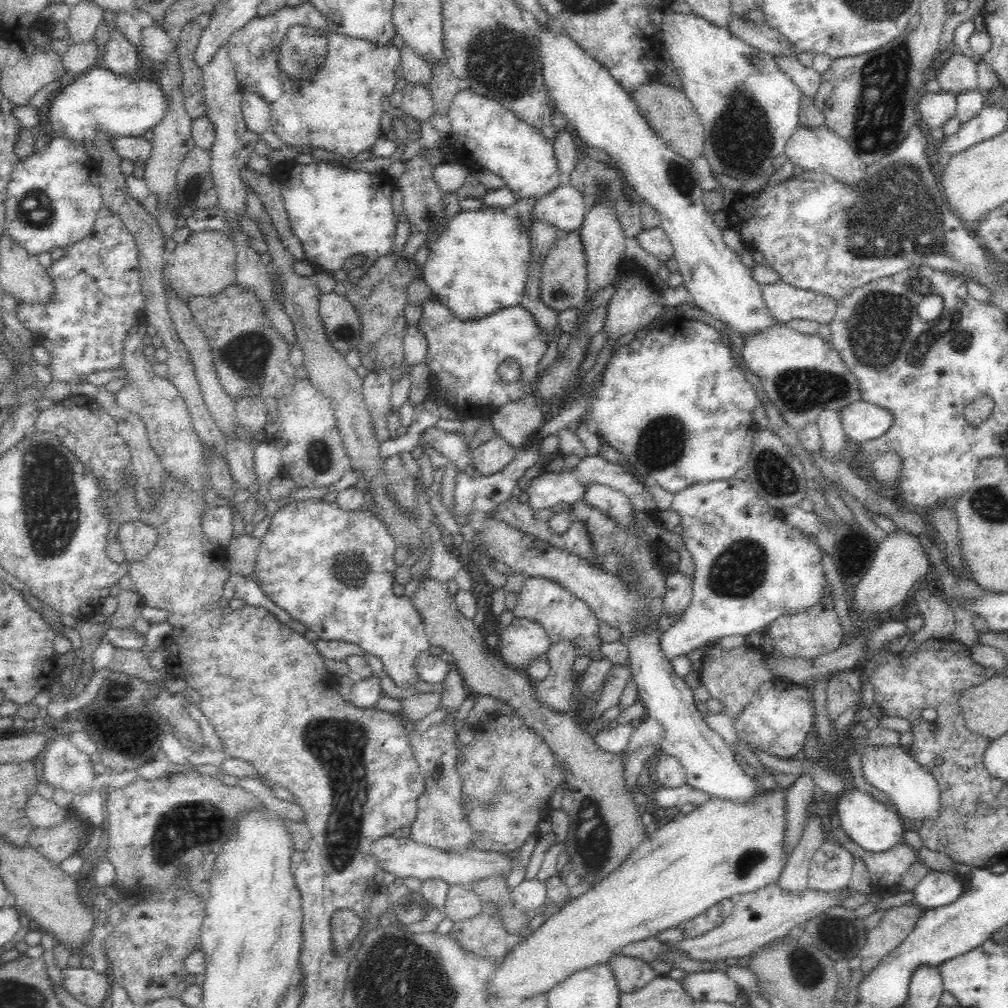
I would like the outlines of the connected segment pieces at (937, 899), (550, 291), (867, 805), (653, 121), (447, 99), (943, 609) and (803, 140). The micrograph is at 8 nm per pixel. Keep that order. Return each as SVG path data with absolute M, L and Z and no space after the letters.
M929 871L929 874L912 890L914 903L923 909L946 906L964 893L962 879L942 871Z
M568 231L563 237L558 237L548 250L548 257L540 282L540 297L544 305L552 308L557 313L568 308L578 308L585 300L587 286L587 261L584 254L584 243L580 231Z
M858 789L844 793L837 798L835 812L840 817L841 830L846 832L850 839L864 849L872 852L884 852L898 843L904 842L905 827L897 812L878 801L870 794Z
M652 80L640 85L631 92L632 100L639 108L640 114L648 121L656 136L660 138L668 148L672 149L680 157L694 159L703 155L703 124L700 122L694 105L688 100L685 92L672 86Z
M446 63L430 66L433 71L428 87L432 93L434 113L446 116L455 94L459 91L459 78L456 78Z
M923 584L916 589L913 596L919 606L924 624L919 631L913 634L904 650L895 654L900 658L911 656L920 644L929 639L941 640L944 636L951 635L955 629L954 611L937 593L931 594Z
M799 124L794 134L788 139L785 154L793 164L801 166L804 171L824 171L846 185L857 187L864 180L866 164L856 156L846 139L832 132L832 129L825 124L815 127Z

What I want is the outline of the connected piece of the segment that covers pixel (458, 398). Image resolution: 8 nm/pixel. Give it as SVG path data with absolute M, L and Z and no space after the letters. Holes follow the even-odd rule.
M436 296L422 305L422 318L418 328L427 337L428 349L425 363L430 369L429 392L434 400L446 404L458 411L461 418L480 418L489 415L498 407L515 402L526 396L529 384L536 378L539 362L548 349L547 333L541 330L534 316L524 306L512 306L498 310L495 314L480 320L456 319ZM504 360L515 360L520 367L519 377L512 382L502 380L498 375L498 366Z

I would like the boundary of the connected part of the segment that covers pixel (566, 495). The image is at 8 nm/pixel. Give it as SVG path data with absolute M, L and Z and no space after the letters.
M586 455L580 459L580 462L571 471L566 471L562 474L540 472L539 476L530 480L530 484L526 488L526 492L529 495L528 503L532 505L534 510L542 510L558 505L571 506L576 500L584 498L584 492L586 492L588 484L605 484L610 488L619 490L630 499L636 510L653 511L656 508L650 493L644 487L642 479L637 478L634 473L629 472L620 464L608 461L600 457L600 455Z

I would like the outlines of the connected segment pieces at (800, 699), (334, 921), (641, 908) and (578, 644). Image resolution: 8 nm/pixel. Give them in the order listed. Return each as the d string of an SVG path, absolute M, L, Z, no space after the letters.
M768 681L758 688L750 703L738 713L733 720L737 736L748 744L750 749L780 757L792 759L805 746L810 730L815 726L815 714L813 712L813 699L806 686L794 684L794 696L785 691L782 694L782 686L774 686Z
M336 910L330 918L330 930L334 939L334 951L343 953L358 938L363 920L353 910Z
M782 787L766 790L744 804L710 797L689 814L680 814L672 821L661 824L606 879L594 887L585 888L566 906L549 913L534 932L517 943L511 943L512 947L498 964L494 978L490 978L492 991L508 1001L529 999L548 992L577 970L607 963L631 942L655 936L668 928L678 928L681 922L702 914L724 899L735 899L777 883L789 857L784 849L786 794Z
M526 577L517 597L514 616L537 622L545 630L551 644L569 640L575 646L577 656L587 656L592 661L603 657L600 645L604 643L598 635L599 618L587 602L580 600L565 586L548 578Z

